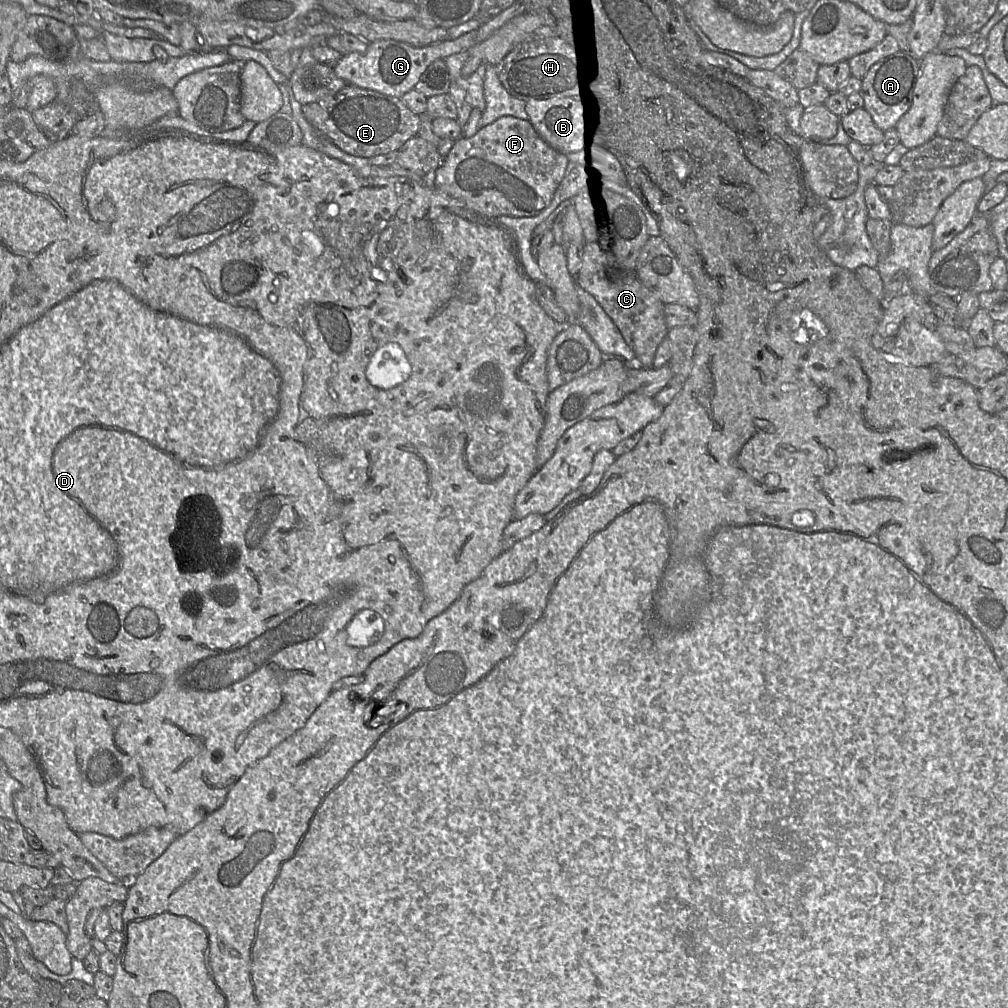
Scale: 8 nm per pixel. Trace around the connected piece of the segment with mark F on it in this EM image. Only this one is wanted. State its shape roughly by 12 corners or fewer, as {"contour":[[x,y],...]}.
{"contour":[[529,120],[461,136],[430,177],[481,216],[530,218],[568,157]]}

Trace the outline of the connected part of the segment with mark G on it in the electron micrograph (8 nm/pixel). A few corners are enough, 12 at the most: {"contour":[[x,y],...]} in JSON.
{"contour":[[476,31],[413,47],[392,39],[341,56],[347,84],[400,98],[432,62],[467,50]]}

